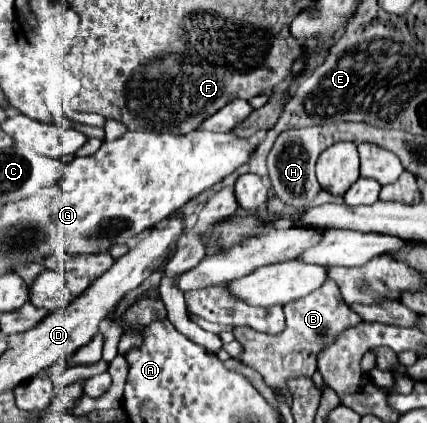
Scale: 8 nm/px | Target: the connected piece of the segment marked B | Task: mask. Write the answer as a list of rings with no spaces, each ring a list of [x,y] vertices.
[[[327,280],[319,290],[311,292],[309,296],[285,304],[285,318],[287,318],[287,328],[277,336],[255,332],[253,328],[247,326],[233,328],[233,334],[235,340],[243,346],[243,352],[237,356],[237,360],[257,370],[263,376],[265,384],[273,390],[279,390],[285,402],[291,406],[291,392],[287,388],[287,380],[299,376],[311,378],[317,368],[317,354],[323,348],[331,346],[335,336],[339,336],[339,332],[363,320],[359,314],[355,314],[351,308],[343,304],[343,298],[339,296],[339,288],[333,280]]]

